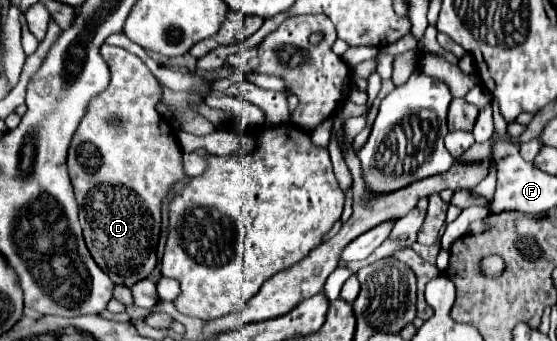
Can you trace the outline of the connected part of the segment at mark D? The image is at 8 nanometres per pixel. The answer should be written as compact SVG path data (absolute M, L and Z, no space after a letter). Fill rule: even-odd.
M102 44L100 52L110 68L112 80L110 86L90 102L72 138L68 150L68 172L80 206L80 224L84 230L86 246L92 258L112 278L114 284L132 288L136 282L148 278L156 268L162 202L174 188L174 184L188 176L184 172L182 150L178 146L176 132L172 124L156 112L156 102L162 96L162 84L138 56L108 44Z

